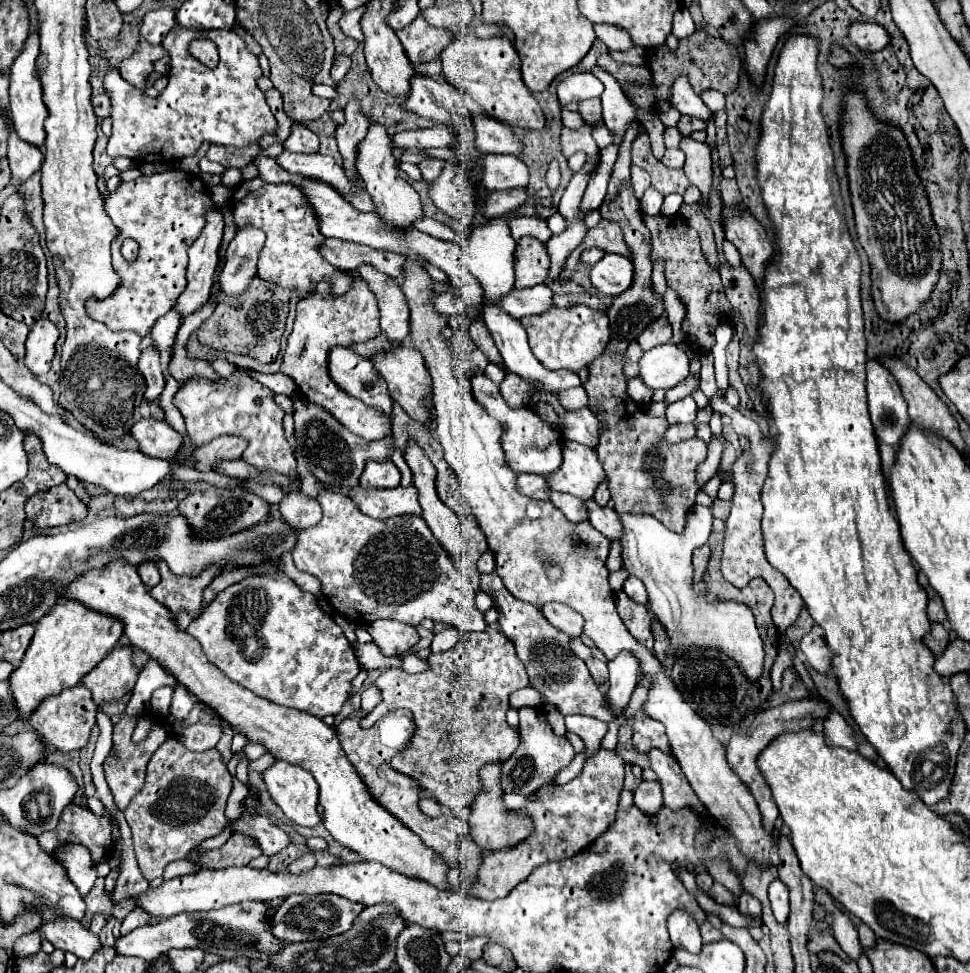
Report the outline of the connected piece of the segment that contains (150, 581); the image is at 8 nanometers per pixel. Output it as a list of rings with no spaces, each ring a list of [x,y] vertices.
[[[142,563],[138,567],[138,575],[142,579],[142,583],[152,589],[156,583],[160,583],[160,573],[158,573],[158,567],[154,563]]]

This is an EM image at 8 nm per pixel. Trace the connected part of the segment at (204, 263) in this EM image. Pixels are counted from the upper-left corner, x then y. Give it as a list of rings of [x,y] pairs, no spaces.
[[[210,207],[206,215],[204,231],[196,239],[196,243],[192,243],[192,247],[188,249],[188,257],[190,257],[188,273],[186,273],[188,285],[184,293],[178,297],[178,303],[174,307],[176,311],[182,313],[182,317],[202,307],[210,297],[214,271],[218,265],[218,249],[222,243],[222,227],[224,227],[222,211],[218,207]]]

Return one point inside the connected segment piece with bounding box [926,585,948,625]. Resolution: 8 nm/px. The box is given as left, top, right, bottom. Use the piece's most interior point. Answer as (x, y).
(936, 614)

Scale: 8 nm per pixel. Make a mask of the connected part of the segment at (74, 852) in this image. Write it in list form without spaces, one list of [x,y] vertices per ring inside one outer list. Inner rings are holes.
[[[64,845],[54,851],[54,857],[64,865],[68,879],[86,897],[96,881],[96,867],[92,865],[88,849],[80,845]]]

